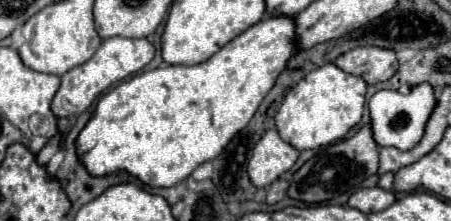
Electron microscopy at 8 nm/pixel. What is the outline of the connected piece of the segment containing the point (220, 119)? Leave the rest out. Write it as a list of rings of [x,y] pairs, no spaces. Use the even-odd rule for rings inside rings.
[[[267,16],[207,62],[137,72],[99,98],[93,118],[75,140],[79,162],[91,176],[123,170],[151,188],[183,182],[197,166],[217,158],[231,138],[249,124],[293,52],[293,18]]]

